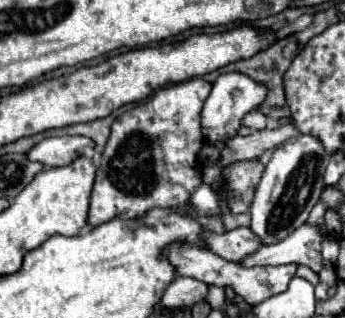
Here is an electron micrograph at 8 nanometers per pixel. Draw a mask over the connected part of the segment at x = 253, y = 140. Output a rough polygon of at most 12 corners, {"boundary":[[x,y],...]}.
{"boundary":[[280,120],[276,130],[226,140],[220,164],[254,160],[270,154],[298,128]]}

